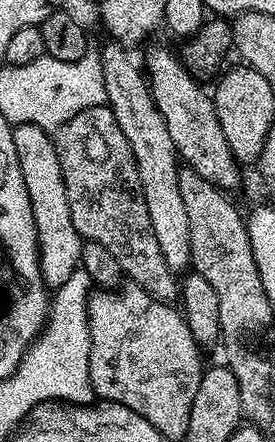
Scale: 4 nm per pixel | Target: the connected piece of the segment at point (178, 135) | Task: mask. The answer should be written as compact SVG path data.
M155 44L147 52L147 68L145 64L145 75L147 83L151 90L151 97L157 106L157 110L165 118L165 126L169 126L169 138L173 138L173 146L175 154L186 167L197 170L197 174L201 174L201 178L205 178L205 182L213 182L213 186L217 186L226 192L233 191L242 182L243 176L239 160L233 154L233 150L229 150L229 142L225 138L225 134L221 130L221 122L217 122L217 114L215 113L215 101L202 88L200 81L192 76L191 71L187 69L186 64L171 48L166 48L163 44Z

